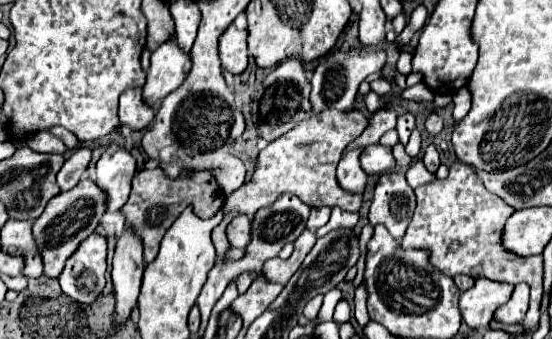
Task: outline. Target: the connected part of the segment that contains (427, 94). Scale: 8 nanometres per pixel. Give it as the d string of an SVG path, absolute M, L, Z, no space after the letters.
M421 82L413 86L413 91L401 91L400 98L404 98L404 100L430 102L434 99L434 92L426 84Z

